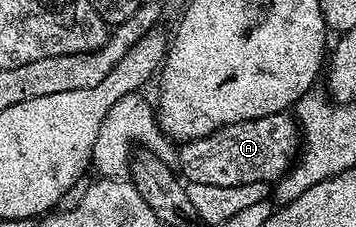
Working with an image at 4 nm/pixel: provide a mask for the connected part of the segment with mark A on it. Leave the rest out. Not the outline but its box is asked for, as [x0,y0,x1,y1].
[179,113,302,184]

